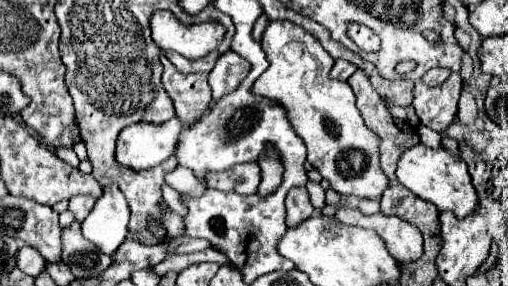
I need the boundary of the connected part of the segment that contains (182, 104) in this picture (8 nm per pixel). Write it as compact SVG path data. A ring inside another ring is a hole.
M161 56L161 64L163 88L173 100L177 118L181 122L191 122L203 116L203 112L211 104L211 88L207 82L207 74L183 74L165 56Z

